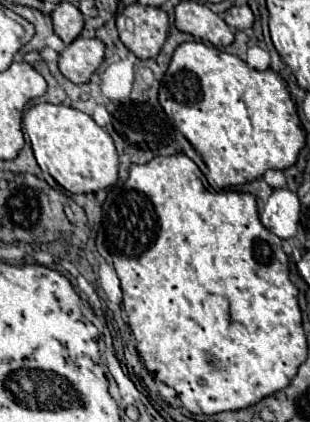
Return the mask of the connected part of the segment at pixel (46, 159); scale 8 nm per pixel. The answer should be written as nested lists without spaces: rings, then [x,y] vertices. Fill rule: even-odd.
[[[37,103],[25,113],[23,127],[31,139],[39,167],[45,169],[65,191],[91,193],[117,183],[119,159],[113,139],[91,119],[91,115],[67,105]]]

